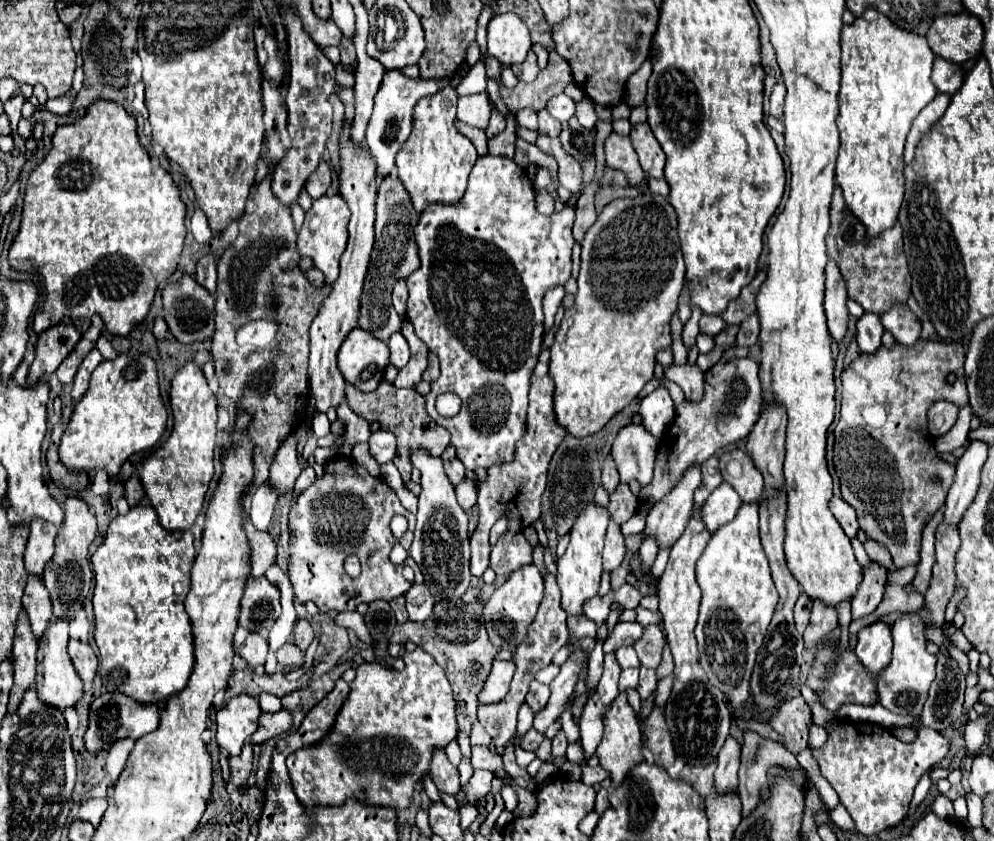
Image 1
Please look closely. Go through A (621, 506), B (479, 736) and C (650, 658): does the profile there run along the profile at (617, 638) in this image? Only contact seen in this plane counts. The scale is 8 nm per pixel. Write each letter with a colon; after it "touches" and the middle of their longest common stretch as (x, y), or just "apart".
A: apart
B: apart
C: touches (639, 636)

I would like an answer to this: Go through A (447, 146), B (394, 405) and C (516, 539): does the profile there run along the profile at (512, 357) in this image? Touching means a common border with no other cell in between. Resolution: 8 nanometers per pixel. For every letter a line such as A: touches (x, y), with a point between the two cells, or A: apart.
A: touches (461, 196)
B: touches (436, 421)
C: apart

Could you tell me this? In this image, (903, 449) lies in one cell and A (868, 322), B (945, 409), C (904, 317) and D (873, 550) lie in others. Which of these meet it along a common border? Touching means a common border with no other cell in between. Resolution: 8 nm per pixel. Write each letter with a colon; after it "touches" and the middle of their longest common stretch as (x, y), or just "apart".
A: touches (872, 352)
B: touches (929, 408)
C: touches (907, 345)
D: touches (886, 548)

